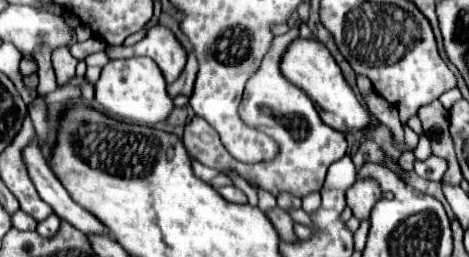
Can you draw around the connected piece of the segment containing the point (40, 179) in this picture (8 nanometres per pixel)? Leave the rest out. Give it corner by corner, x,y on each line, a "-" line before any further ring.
37,134
33,136
31,144
27,144
27,148
23,148
21,156
23,156
29,178
35,184
39,196
53,208
53,212
61,220
73,224
75,228
79,228
85,234
89,234
89,232
107,232
103,228
103,224
91,212
87,212
85,208
81,208
77,202
71,200
69,192
63,188
59,178
53,176
53,170
49,168
47,160
45,160
41,148
39,148

